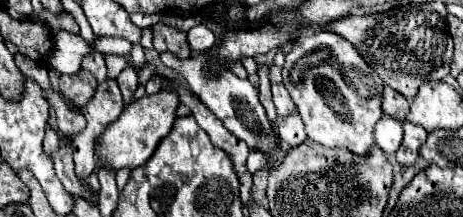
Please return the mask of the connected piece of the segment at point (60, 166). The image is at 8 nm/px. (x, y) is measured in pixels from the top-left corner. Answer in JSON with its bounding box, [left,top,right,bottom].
[53,147,83,197]

